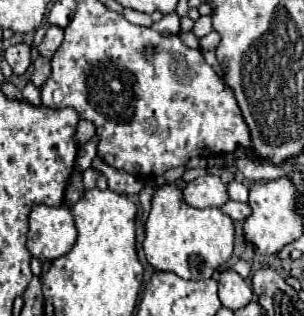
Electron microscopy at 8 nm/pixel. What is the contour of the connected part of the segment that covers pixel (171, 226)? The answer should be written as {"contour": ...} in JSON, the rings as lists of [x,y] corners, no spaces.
{"contour":[[[155,185],[143,247],[147,261],[159,271],[175,271],[183,279],[209,279],[233,253],[233,221],[217,207],[197,209],[187,205],[179,185]]]}

